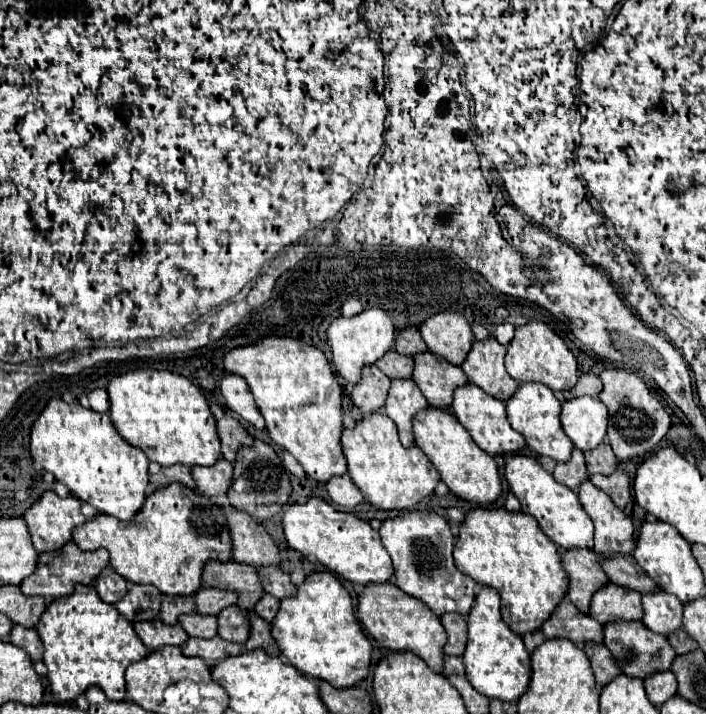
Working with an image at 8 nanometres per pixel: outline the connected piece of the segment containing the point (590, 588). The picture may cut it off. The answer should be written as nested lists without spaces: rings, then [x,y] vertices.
[[[565,549],[561,551],[561,563],[569,577],[567,597],[577,609],[587,613],[591,595],[609,581],[605,571],[589,549]]]

